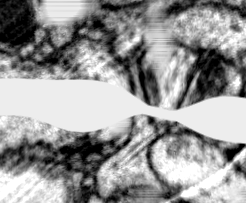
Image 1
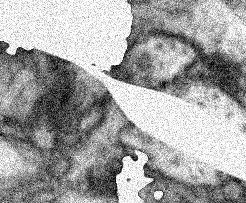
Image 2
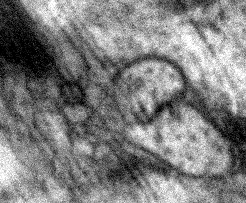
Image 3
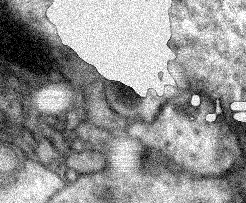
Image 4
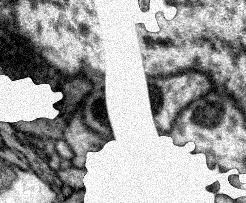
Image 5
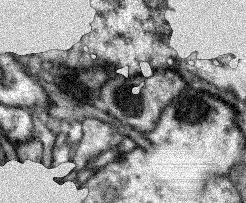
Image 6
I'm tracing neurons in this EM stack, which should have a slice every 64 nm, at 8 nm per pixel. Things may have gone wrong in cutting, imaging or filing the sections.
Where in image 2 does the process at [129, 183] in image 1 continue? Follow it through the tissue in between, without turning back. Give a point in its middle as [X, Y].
[102, 148]

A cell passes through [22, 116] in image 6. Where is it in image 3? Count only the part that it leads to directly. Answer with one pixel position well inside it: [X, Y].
[18, 86]

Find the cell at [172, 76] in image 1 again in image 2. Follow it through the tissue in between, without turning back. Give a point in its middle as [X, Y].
[159, 62]

